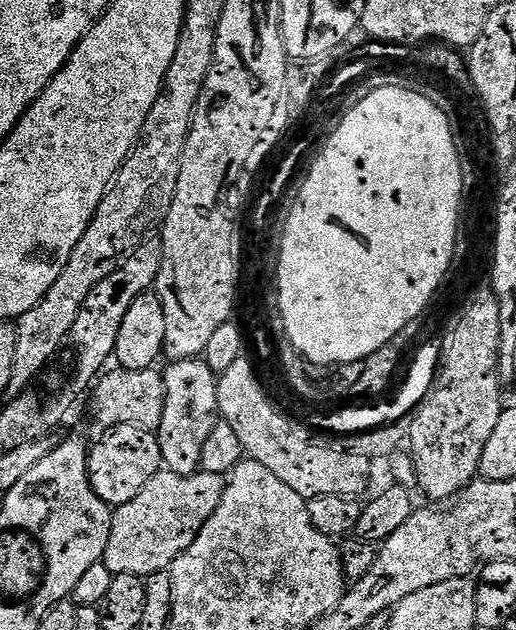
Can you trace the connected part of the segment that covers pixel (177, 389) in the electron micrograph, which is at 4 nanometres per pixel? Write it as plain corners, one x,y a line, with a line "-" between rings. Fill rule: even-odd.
204,357
200,358
179,358
168,363
169,367
164,367
163,377
165,379
165,404
163,406
163,420
157,425
156,435
159,440
159,448
161,449
162,463
168,469
179,472
179,476
191,476
201,470
201,461
203,460
203,448
207,445
207,438
211,436
211,432
215,432
219,421
221,409
219,408
219,396
217,395
217,379
218,375
214,374
213,369
205,363

